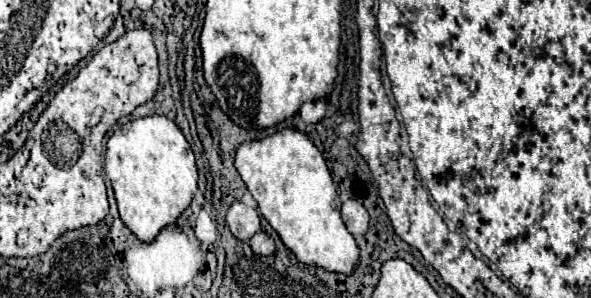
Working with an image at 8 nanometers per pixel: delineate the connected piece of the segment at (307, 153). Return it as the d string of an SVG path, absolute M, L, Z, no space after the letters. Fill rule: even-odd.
M285 128L265 140L243 144L235 166L257 200L261 216L273 226L283 244L303 264L313 264L337 274L353 274L359 264L359 246L341 220L341 200L329 168L315 144L295 128Z

